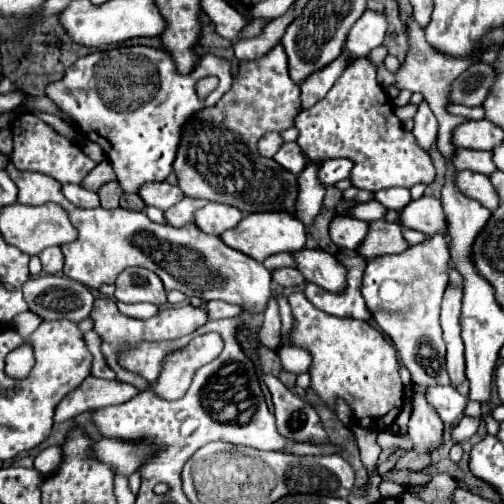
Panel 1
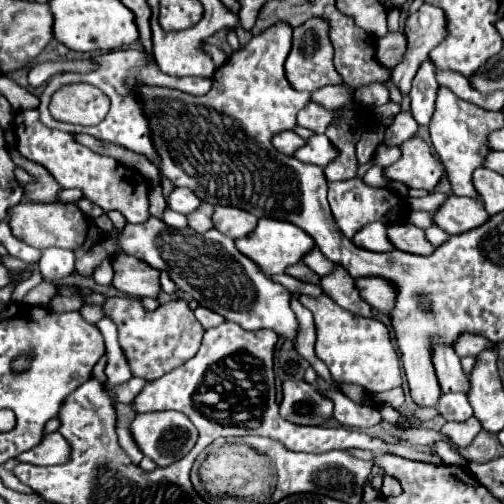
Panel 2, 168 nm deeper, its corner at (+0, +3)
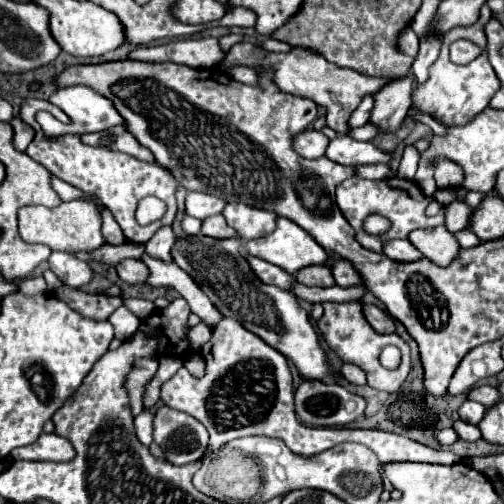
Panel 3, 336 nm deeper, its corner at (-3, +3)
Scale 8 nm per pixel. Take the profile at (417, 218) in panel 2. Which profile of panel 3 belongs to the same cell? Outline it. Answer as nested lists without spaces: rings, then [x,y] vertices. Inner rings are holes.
[[[454,202],[446,206],[446,228],[450,232],[460,232],[470,228],[470,216],[474,208],[470,208],[466,202]]]

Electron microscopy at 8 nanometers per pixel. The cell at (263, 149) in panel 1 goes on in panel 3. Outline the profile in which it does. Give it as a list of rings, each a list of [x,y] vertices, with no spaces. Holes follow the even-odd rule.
[[[306,130],[294,138],[294,150],[304,158],[320,158],[326,154],[328,138],[322,132]]]

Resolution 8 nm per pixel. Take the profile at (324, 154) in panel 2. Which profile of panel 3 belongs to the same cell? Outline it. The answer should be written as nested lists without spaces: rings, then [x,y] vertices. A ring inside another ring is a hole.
[[[346,134],[336,136],[330,142],[326,156],[344,166],[360,166],[360,164],[376,164],[376,162],[390,164],[392,160],[392,152],[378,148],[372,142],[358,142]]]

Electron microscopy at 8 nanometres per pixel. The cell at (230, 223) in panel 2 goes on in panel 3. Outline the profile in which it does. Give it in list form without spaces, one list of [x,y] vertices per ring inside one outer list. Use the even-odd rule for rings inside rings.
[[[228,204],[224,218],[244,240],[252,240],[274,232],[278,214],[248,204]]]

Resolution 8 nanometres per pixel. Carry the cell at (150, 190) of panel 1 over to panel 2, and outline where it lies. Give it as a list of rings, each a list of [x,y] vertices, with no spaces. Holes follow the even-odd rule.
[[[173,188],[171,194],[167,196],[167,206],[181,214],[193,212],[199,204],[201,204],[201,200],[189,188]]]

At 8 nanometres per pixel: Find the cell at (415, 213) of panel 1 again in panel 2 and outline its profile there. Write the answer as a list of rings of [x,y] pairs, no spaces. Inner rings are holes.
[[[451,194],[435,212],[433,220],[435,226],[445,230],[447,234],[459,234],[475,228],[475,224],[481,224],[487,220],[487,212],[481,204],[481,200],[471,200],[471,198],[461,198]]]

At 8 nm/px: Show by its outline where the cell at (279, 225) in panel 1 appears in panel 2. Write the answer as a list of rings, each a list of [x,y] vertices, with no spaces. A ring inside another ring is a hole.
[[[259,218],[257,228],[247,236],[237,238],[235,246],[241,254],[255,260],[255,264],[259,264],[259,268],[263,268],[265,274],[275,276],[275,274],[283,274],[287,266],[299,262],[315,244],[307,232],[303,232],[301,228],[297,228],[291,222],[273,220],[273,218]]]

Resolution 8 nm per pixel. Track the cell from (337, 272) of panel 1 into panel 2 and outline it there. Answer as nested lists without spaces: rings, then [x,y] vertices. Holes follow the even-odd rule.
[[[335,264],[333,272],[323,276],[321,288],[341,308],[345,308],[357,316],[365,316],[365,318],[373,316],[371,306],[367,306],[367,302],[361,300],[357,288],[355,288],[355,280],[349,276],[349,272],[343,266]]]

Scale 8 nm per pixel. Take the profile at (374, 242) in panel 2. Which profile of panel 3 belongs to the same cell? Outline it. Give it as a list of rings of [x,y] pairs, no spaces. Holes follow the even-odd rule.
[[[390,240],[384,248],[384,254],[396,262],[414,262],[420,260],[422,252],[418,252],[410,240]]]

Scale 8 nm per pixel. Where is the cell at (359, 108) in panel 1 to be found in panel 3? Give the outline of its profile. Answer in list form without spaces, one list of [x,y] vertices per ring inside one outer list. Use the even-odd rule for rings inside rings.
[[[440,158],[436,162],[436,174],[434,174],[438,188],[450,188],[450,186],[462,186],[462,168],[458,164]]]

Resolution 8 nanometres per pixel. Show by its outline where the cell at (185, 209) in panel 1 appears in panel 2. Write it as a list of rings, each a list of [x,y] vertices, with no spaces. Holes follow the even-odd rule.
[[[201,202],[201,206],[197,210],[193,210],[191,214],[187,214],[189,228],[193,228],[199,234],[203,234],[209,228],[213,228],[213,224],[211,224],[211,212],[213,212],[213,206],[209,202]]]

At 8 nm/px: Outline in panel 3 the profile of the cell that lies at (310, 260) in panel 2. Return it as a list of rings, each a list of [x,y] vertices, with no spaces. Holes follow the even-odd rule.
[[[346,260],[346,262],[338,262],[338,264],[332,264],[330,266],[334,278],[336,278],[336,284],[342,286],[342,288],[348,288],[348,286],[364,286],[362,282],[362,276],[354,270],[354,266]]]

